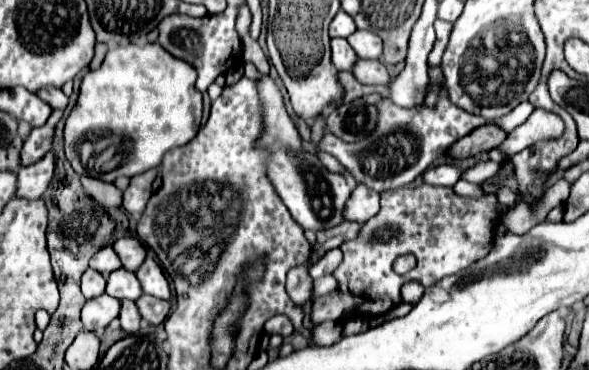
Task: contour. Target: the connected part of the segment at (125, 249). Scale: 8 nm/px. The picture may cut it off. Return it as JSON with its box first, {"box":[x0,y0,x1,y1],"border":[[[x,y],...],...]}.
{"box":[113,237,145,271],"border":[[[125,237],[125,239],[117,239],[113,243],[115,253],[119,255],[123,267],[127,271],[137,271],[141,267],[141,263],[145,261],[145,247],[139,239],[135,237]]]}

